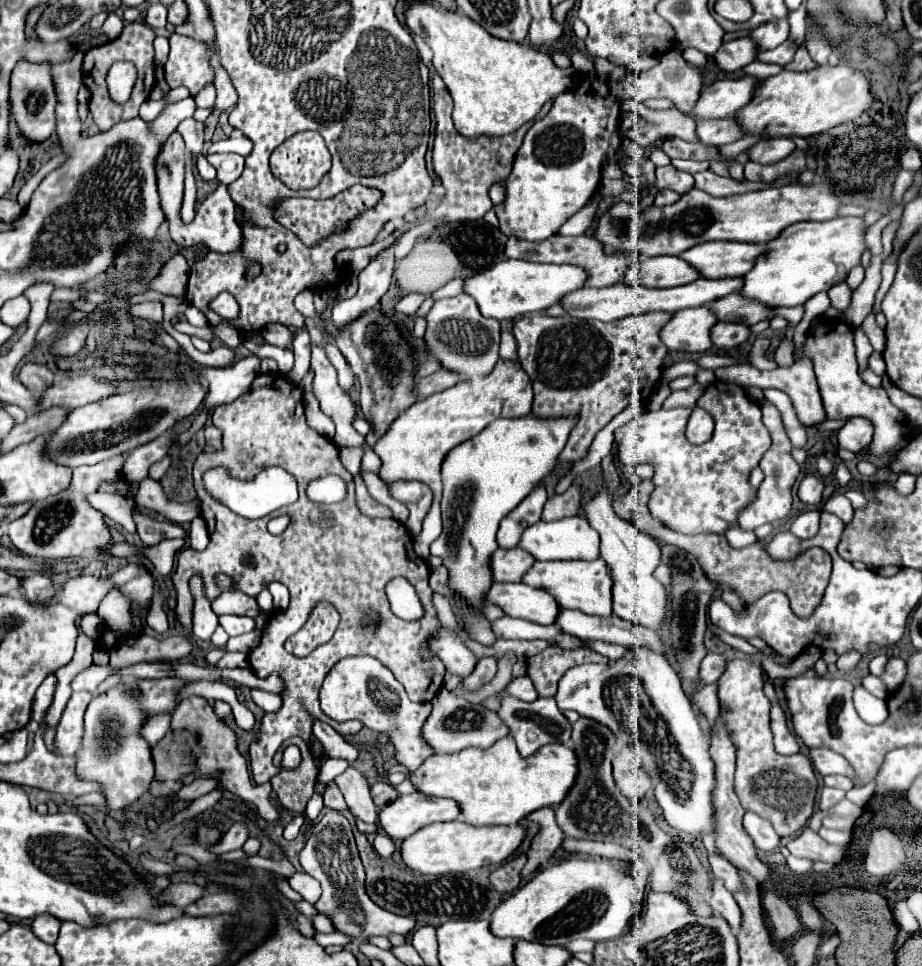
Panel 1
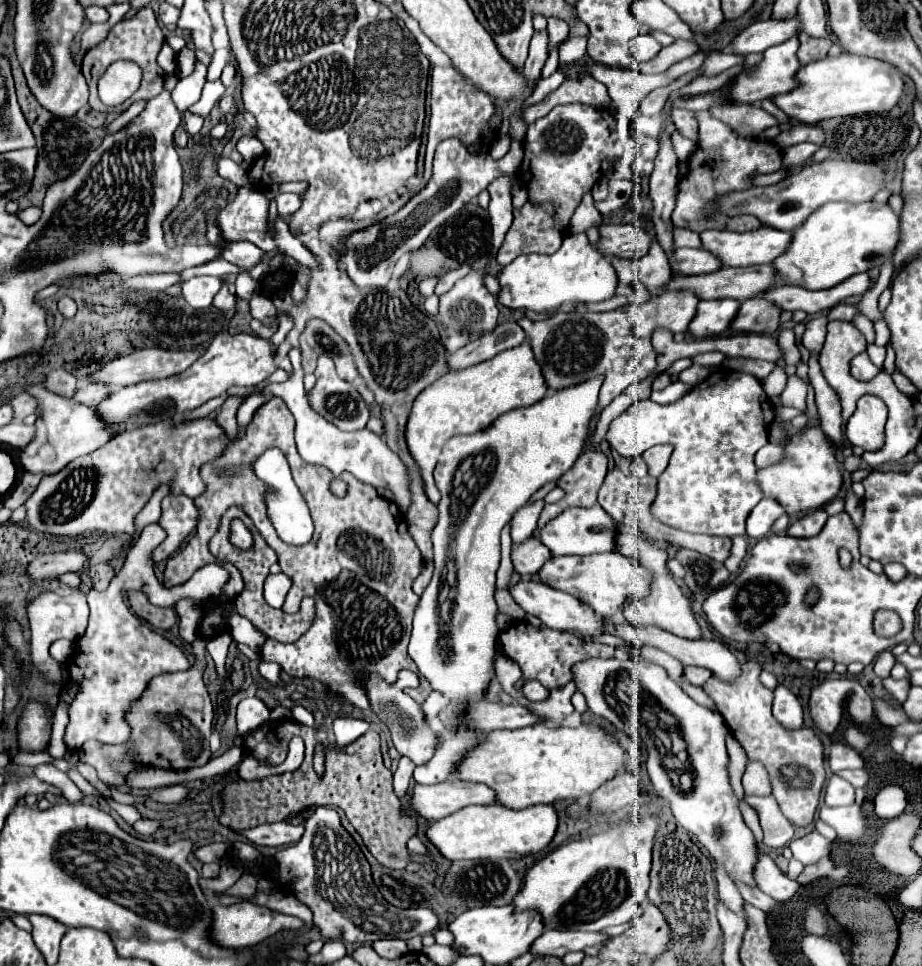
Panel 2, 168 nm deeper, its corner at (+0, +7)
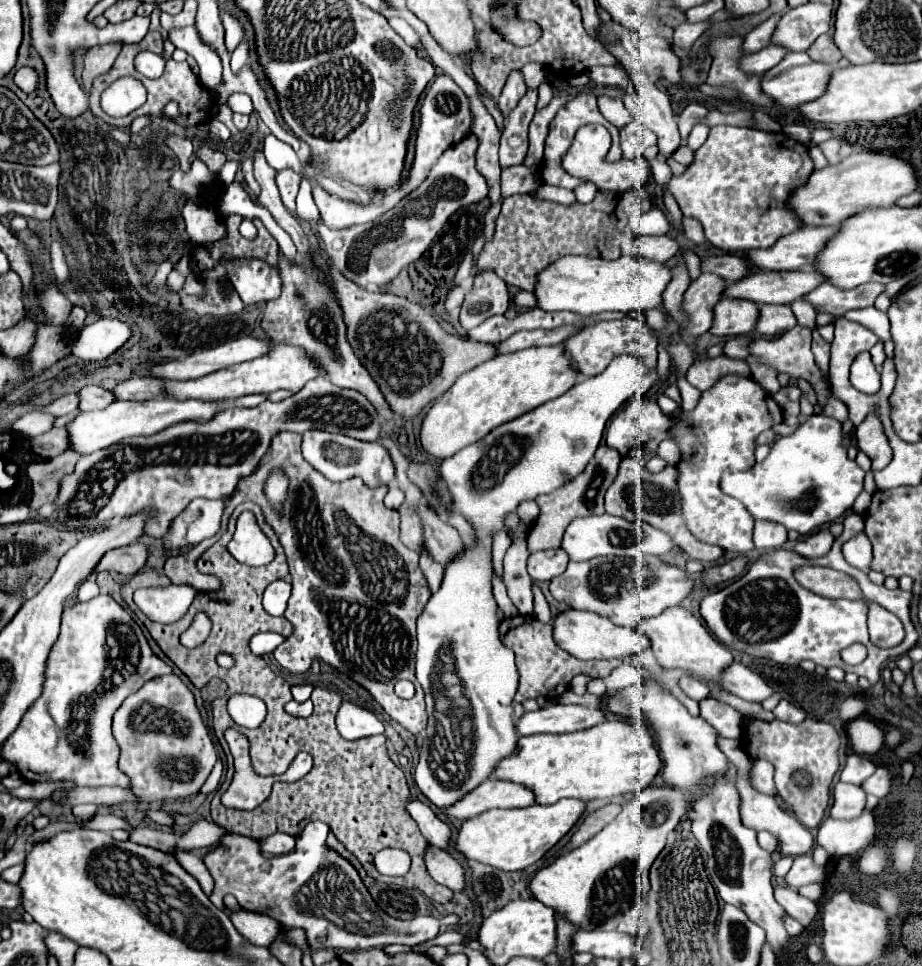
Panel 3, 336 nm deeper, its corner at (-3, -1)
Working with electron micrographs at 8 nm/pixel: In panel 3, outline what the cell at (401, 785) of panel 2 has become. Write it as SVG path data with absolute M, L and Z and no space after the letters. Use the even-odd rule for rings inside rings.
M412 800L408 802L408 812L410 816L416 820L420 832L426 836L426 840L432 844L432 846L438 846L442 850L448 850L450 846L450 836L452 836L452 830L446 822L438 820L436 814L430 810L430 806L424 806L422 802L418 800Z

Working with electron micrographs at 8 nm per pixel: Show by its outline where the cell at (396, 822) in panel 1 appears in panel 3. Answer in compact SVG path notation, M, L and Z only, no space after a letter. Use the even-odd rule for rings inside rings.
M486 780L444 812L450 818L468 820L492 808L522 808L532 804L536 804L536 796L528 788L512 784L510 780Z

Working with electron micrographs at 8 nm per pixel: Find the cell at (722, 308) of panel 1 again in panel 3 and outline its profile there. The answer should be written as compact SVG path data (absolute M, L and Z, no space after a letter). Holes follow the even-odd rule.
M824 282L804 298L818 312L828 312L828 314L834 314L840 318L848 310L872 306L874 300L882 292L884 292L884 284L876 284L876 282L868 282L868 284L862 284L860 288L852 288L852 290L840 290L840 288L832 286L830 282Z

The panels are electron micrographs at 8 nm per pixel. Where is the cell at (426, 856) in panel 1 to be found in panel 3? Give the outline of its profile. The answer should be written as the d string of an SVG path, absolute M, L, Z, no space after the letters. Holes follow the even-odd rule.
M564 798L556 804L534 804L528 808L510 808L510 810L488 810L476 818L470 818L462 824L458 832L456 848L468 860L478 860L500 870L524 870L536 860L540 860L584 814L586 802Z

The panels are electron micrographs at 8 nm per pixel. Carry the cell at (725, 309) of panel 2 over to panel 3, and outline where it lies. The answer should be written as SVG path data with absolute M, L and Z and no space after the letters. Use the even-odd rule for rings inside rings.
M722 298L714 308L714 324L710 332L714 336L744 336L754 332L760 318L760 306L752 300Z

